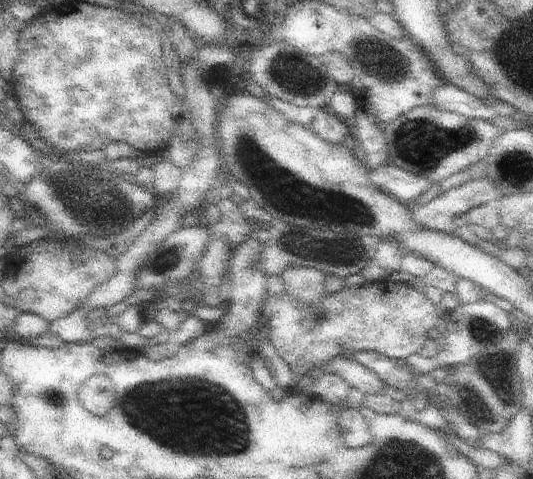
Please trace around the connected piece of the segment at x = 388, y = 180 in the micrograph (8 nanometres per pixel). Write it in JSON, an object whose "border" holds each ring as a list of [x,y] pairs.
{"border":[[[393,164],[383,166],[378,170],[368,169],[368,172],[370,173],[370,180],[377,187],[384,189],[406,205],[417,201],[430,189],[439,188],[439,183],[432,184],[428,179]]]}

